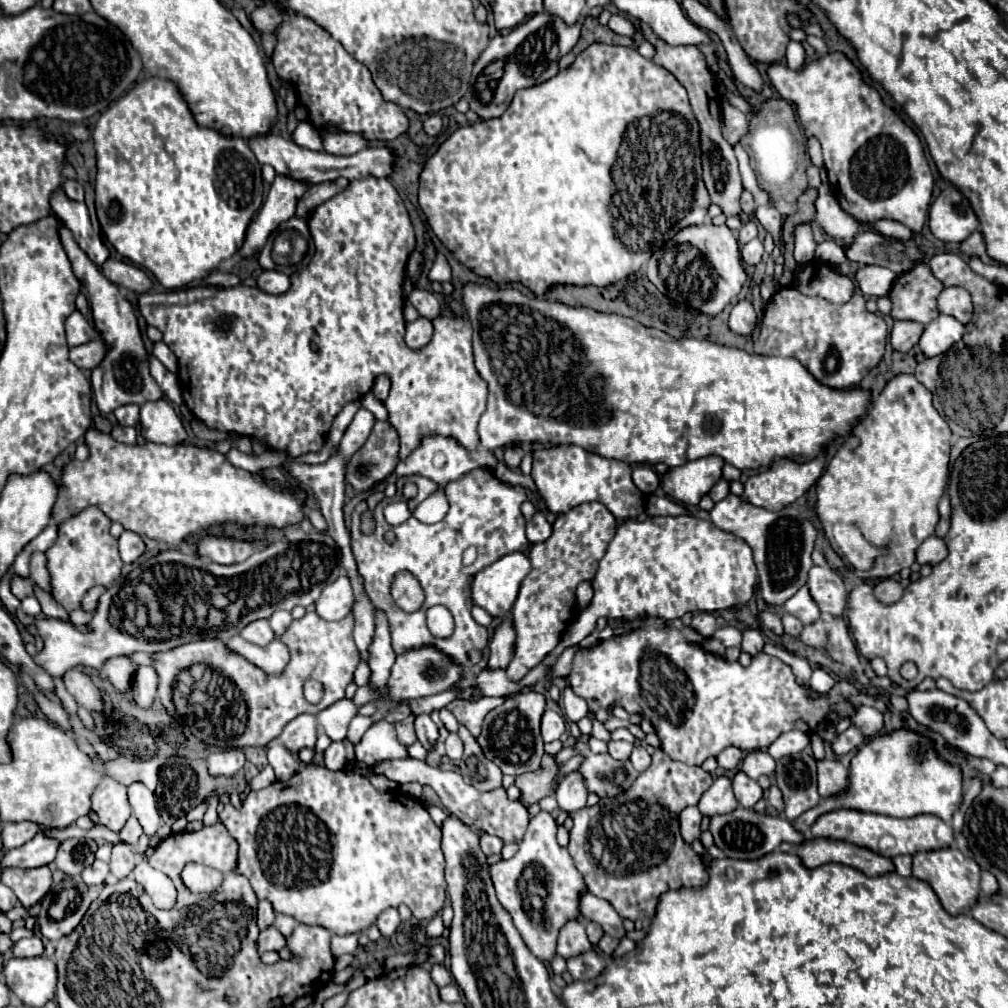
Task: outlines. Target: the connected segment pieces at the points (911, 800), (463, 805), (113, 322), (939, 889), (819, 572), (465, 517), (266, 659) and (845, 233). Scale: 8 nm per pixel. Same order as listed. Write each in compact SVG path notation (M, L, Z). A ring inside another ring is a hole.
M900 729L888 735L878 735L858 749L850 763L850 791L846 791L846 795L838 795L838 799L822 799L814 809L802 813L792 825L796 831L808 833L820 815L826 811L836 811L838 807L854 807L854 811L870 811L890 817L914 817L930 813L942 821L950 821L960 803L960 767L942 761L928 737Z
M354 759L352 763L346 763L346 767L342 771L346 773L358 773L360 769L370 769L372 773L376 775L384 775L386 779L398 783L398 785L404 785L404 783L410 783L410 781L418 781L420 785L430 785L440 801L446 805L446 809L458 817L460 821L464 821L466 825L470 823L474 829L478 831L484 831L488 835L496 835L500 839L504 839L506 843L512 843L512 841L522 841L522 835L526 833L526 827L528 827L528 821L530 821L530 815L528 815L528 809L522 801L510 801L508 795L506 795L506 789L494 789L494 791L488 791L488 793L482 793L478 791L476 787L468 785L460 773L454 773L454 771L442 771L438 767L430 767L426 761L416 761L416 759L390 759L386 763L374 763L368 767L368 763L358 763L358 759Z
M64 225L60 227L60 239L68 253L68 259L72 263L72 269L74 269L78 281L88 291L94 327L100 331L100 337L106 343L106 347L110 347L108 353L104 355L104 359L100 361L100 365L94 367L92 375L90 375L92 393L94 393L100 413L108 415L122 405L132 405L132 403L142 405L146 401L162 399L164 397L162 389L158 387L158 383L154 381L154 377L150 375L150 369L148 369L148 351L146 351L146 345L144 345L144 339L142 339L142 333L138 327L138 317L136 317L132 303L120 293L120 289L112 281L108 281L100 273L100 269L78 247L70 229L66 229Z
M944 847L934 851L920 851L912 857L912 875L932 885L934 893L938 895L942 907L950 915L968 913L968 909L978 901L980 895L980 867L978 863L964 855L958 847Z
M814 565L808 575L808 589L822 613L830 613L834 617L844 613L848 593L836 571Z
M470 471L470 475L464 475L462 479L456 479L454 483L446 483L444 493L448 497L450 509L440 523L424 525L418 519L410 517L402 525L392 527L384 519L384 507L394 501L404 499L402 487L406 483L416 483L416 487L418 487L418 495L414 499L406 501L410 511L414 511L428 495L438 491L438 485L432 479L426 479L422 475L400 477L398 479L398 495L394 499L386 497L374 509L376 531L372 535L360 533L360 515L366 511L366 501L360 501L356 505L356 509L352 513L350 533L352 533L352 553L356 557L358 571L364 577L366 593L370 595L374 607L382 609L388 615L390 631L392 631L392 647L398 655L402 651L410 651L410 649L418 649L418 647L434 647L434 649L442 651L444 655L448 655L454 663L458 663L458 667L470 669L482 659L482 653L490 641L486 627L478 625L470 615L472 577L476 571L492 565L494 561L498 561L500 557L504 557L508 553L516 553L516 551L526 553L528 551L530 541L526 539L526 533L524 533L526 521L520 511L520 505L526 501L526 491L518 485L508 485L508 483L498 481L492 471ZM386 531L396 533L394 543L384 541ZM470 545L474 545L478 549L478 557L476 557L474 565L466 567L466 565L462 565L462 553ZM402 569L406 569L410 573L418 573L418 581L422 583L424 593L426 593L424 607L416 613L404 613L402 609L398 609L390 595L390 583L392 583L394 575ZM434 605L444 605L454 617L454 635L450 635L448 639L432 637L426 627L426 609L434 607Z
M236 635L236 637L228 639L226 645L270 675L280 675L290 661L288 647L280 639L274 639L266 647L258 647L258 645L252 645Z
M822 183L818 188L816 221L842 249L854 243L854 235L858 235L858 229L860 229L860 223L852 215L842 211L829 183Z

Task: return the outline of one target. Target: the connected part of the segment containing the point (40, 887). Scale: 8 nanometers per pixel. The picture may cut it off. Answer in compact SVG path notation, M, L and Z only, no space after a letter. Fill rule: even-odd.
M6 867L2 871L2 883L8 885L18 897L18 901L28 909L36 905L52 887L52 871L48 867L36 869Z

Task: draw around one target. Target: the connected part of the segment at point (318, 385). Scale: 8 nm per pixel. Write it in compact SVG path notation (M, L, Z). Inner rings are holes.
M376 177L360 179L358 187L348 187L346 191L338 193L336 197L332 197L326 203L322 203L320 207L316 207L316 211L308 219L308 227L310 227L310 233L312 233L312 241L316 245L316 253L314 253L314 257L312 257L312 261L310 261L310 265L306 269L300 269L290 277L292 285L282 295L262 293L258 287L244 287L244 285L232 287L232 289L222 289L222 287L218 289L218 287L210 287L210 285L200 285L200 287L178 289L178 291L146 293L146 295L138 297L140 313L144 315L148 325L152 325L152 327L156 327L156 329L160 329L164 333L164 343L178 357L178 379L180 379L182 397L184 397L184 403L188 405L188 409L196 415L196 419L206 423L210 429L236 433L236 435L242 435L242 437L254 437L260 443L264 443L268 449L288 453L290 457L300 457L300 455L310 453L310 451L320 451L324 441L326 441L326 435L330 431L330 425L332 425L334 417L342 411L342 407L346 403L350 403L350 401L362 399L362 395L366 395L372 389L374 379L378 375L388 375L390 381L392 381L392 387L390 387L389 404L385 407L388 411L388 422L392 423L392 427L400 435L400 459L406 459L426 435L452 437L462 447L466 447L468 451L478 449L480 443L478 443L476 427L478 427L480 415L486 411L488 385L478 375L478 371L474 367L472 325L470 325L470 321L466 317L456 317L456 315L454 317L440 317L440 319L434 321L434 337L424 349L412 351L404 343L406 321L404 321L402 285L404 285L404 275L406 275L406 261L408 261L410 253L414 251L416 239L414 239L414 229L412 229L408 211L406 211L404 203L402 203L400 195L392 187L392 183L388 179L376 179Z

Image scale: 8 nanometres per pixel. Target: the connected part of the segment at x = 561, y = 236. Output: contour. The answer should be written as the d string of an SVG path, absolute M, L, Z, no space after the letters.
M592 43L588 49L584 49L576 61L566 67L564 71L560 71L556 77L548 79L546 83L522 89L514 95L512 105L506 109L504 115L488 119L488 121L478 121L474 125L456 129L440 147L438 151L426 161L422 173L420 173L420 183L418 183L418 205L426 215L426 221L430 225L430 229L434 231L434 235L444 243L444 247L462 263L466 265L470 271L474 271L476 275L490 279L494 283L522 283L526 285L534 295L542 297L546 295L546 291L550 291L550 287L558 285L558 283L566 283L566 285L596 285L596 287L608 287L614 285L616 281L628 277L630 273L638 272L644 263L650 258L650 251L642 251L642 253L630 253L626 251L626 247L622 247L614 235L614 227L612 227L612 215L608 211L610 199L614 195L614 183L612 183L612 165L618 157L618 149L624 137L624 131L628 127L628 121L634 121L638 117L644 115L654 115L658 111L672 111L678 113L682 117L674 117L676 121L696 121L686 89L678 83L678 79L666 71L664 67L658 67L656 63L652 63L652 59L642 57L636 47L620 47L620 45L604 45L604 43Z

